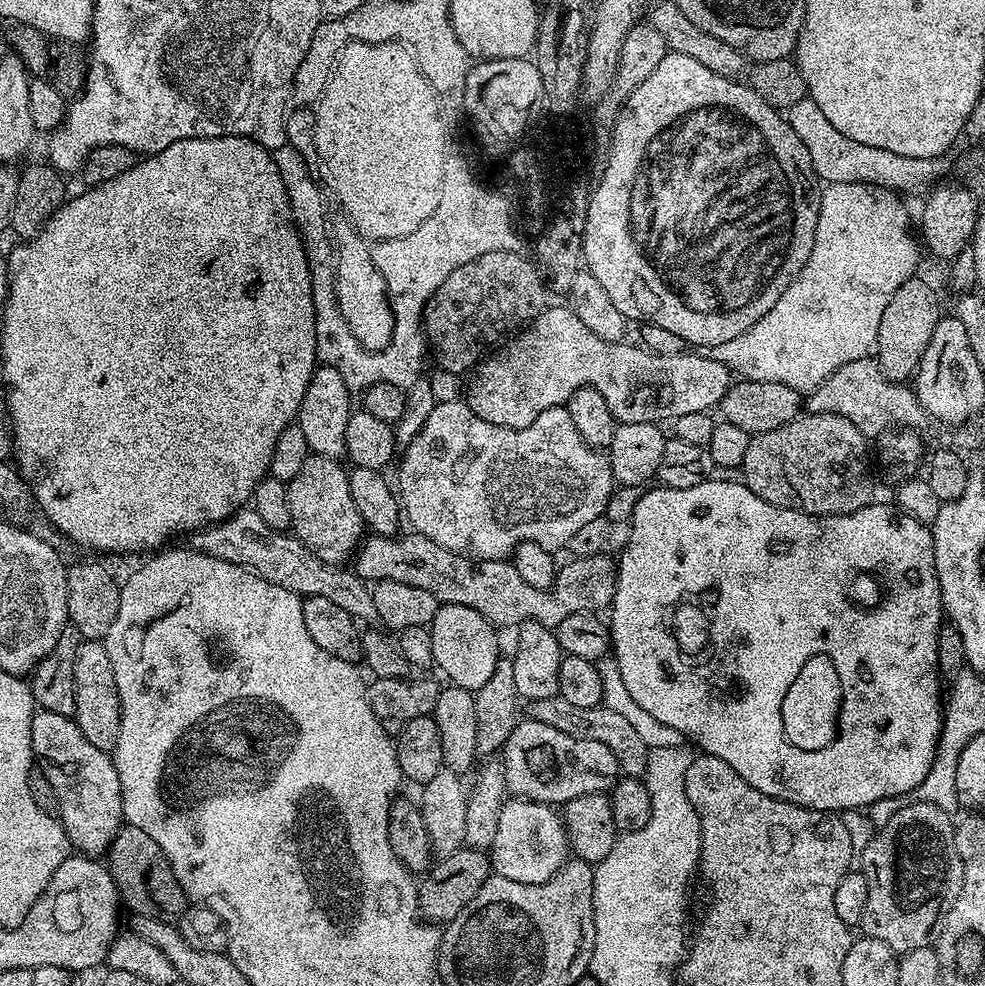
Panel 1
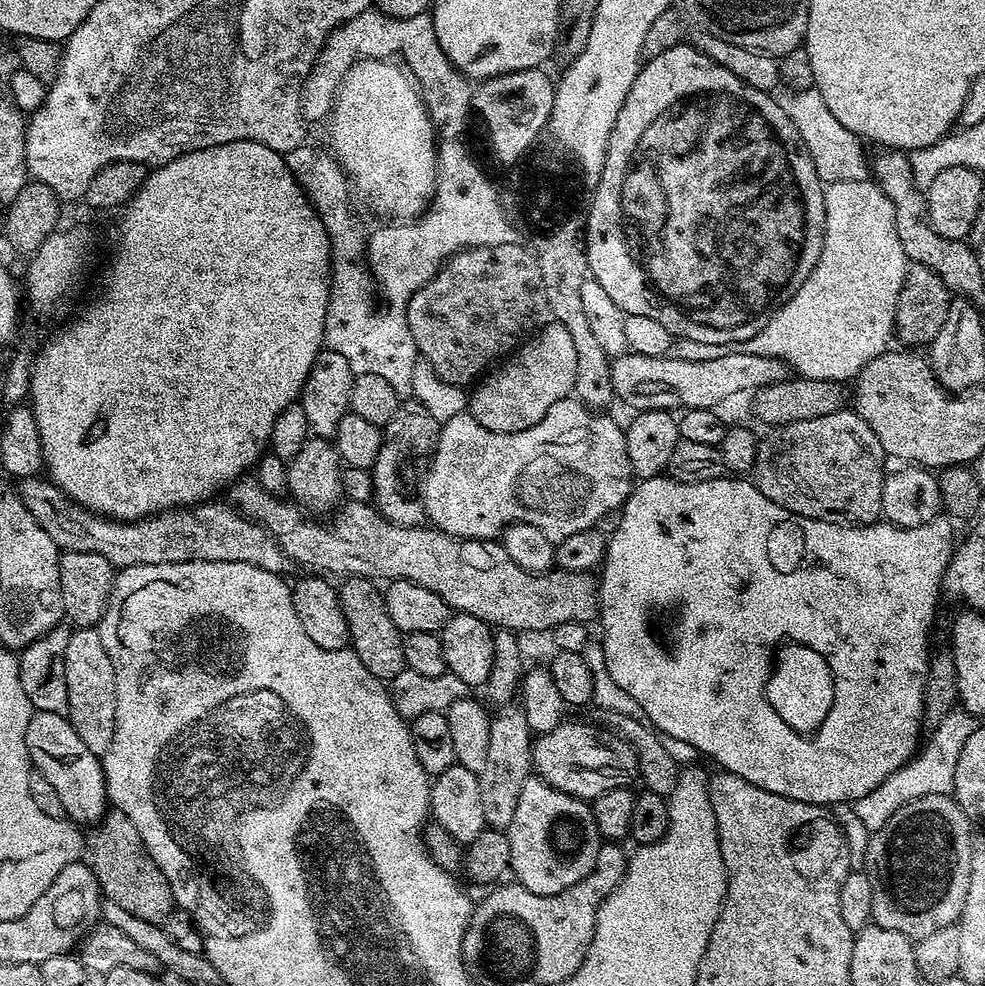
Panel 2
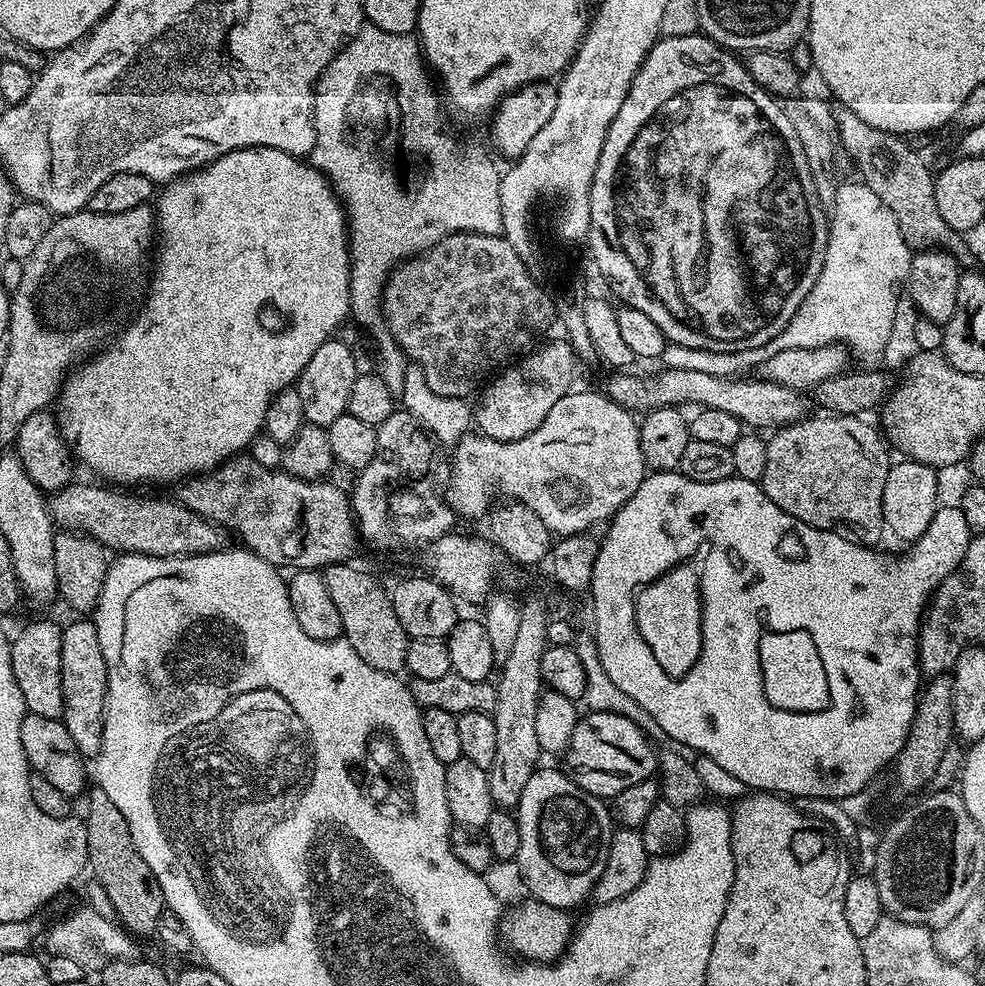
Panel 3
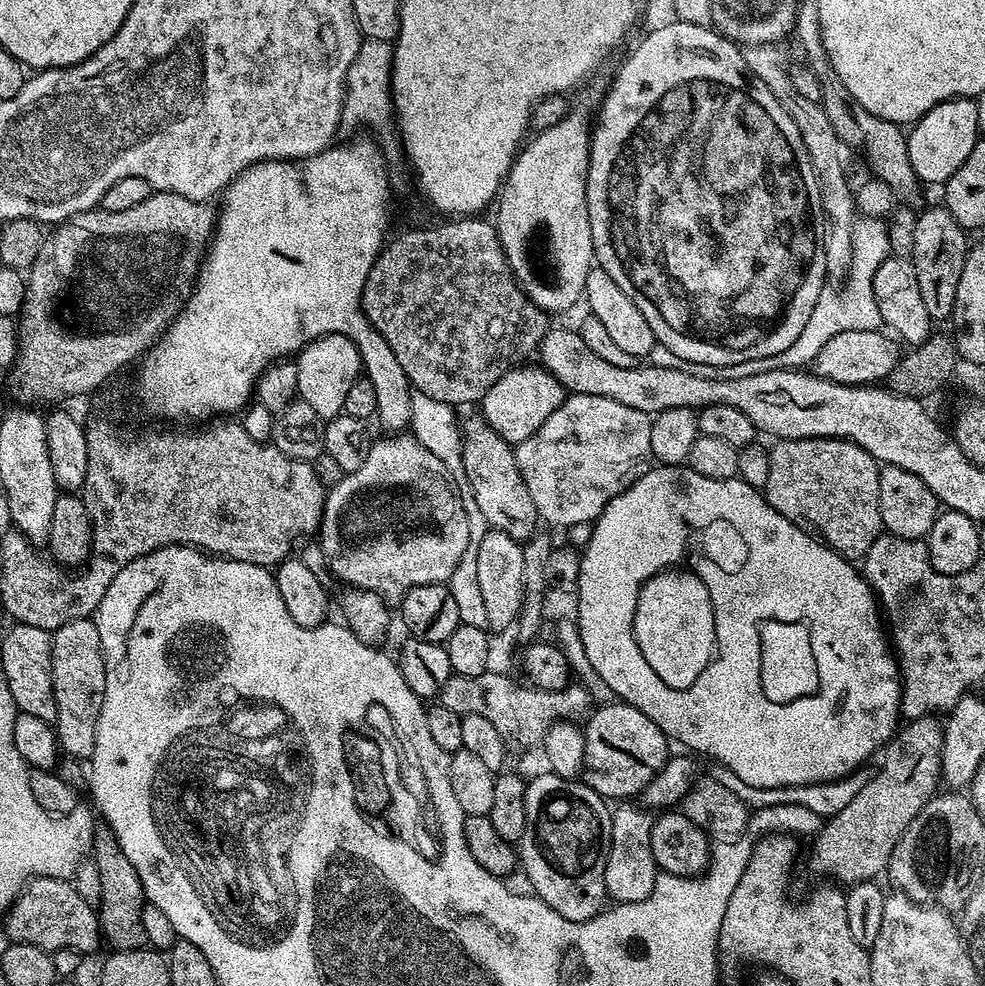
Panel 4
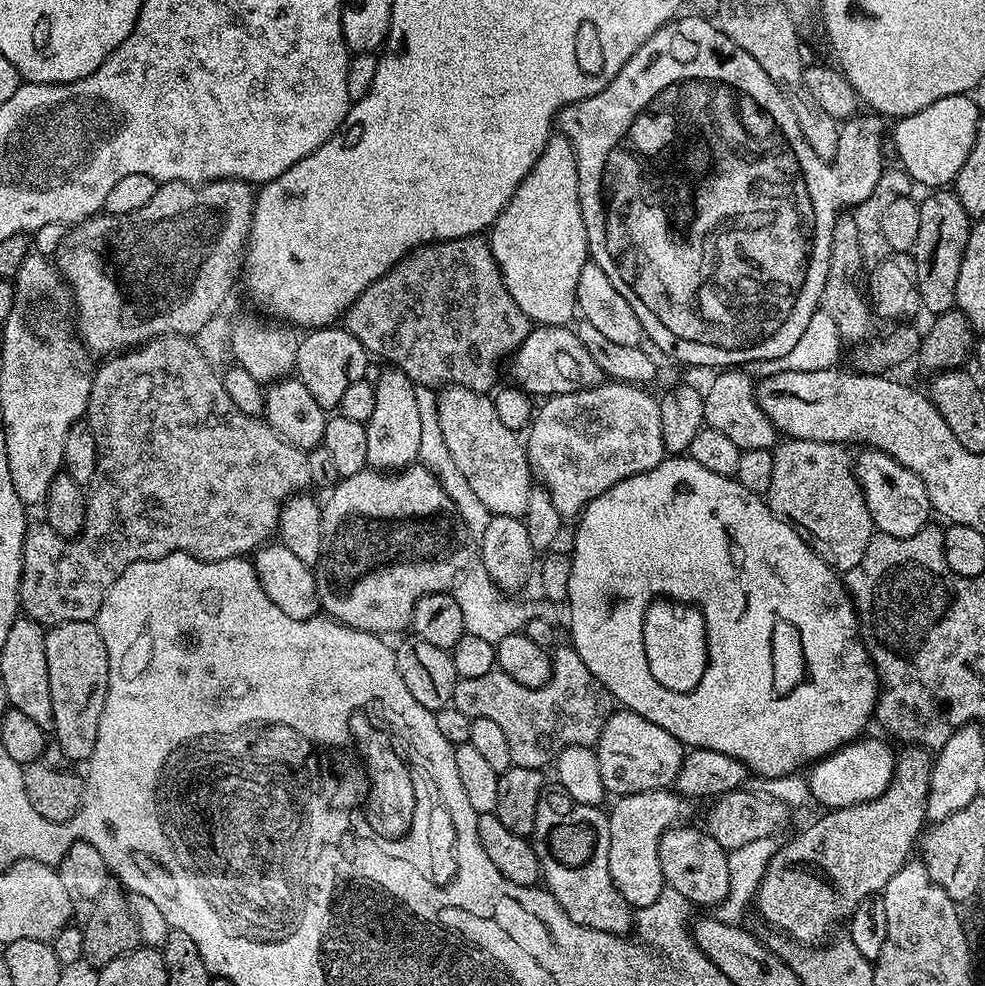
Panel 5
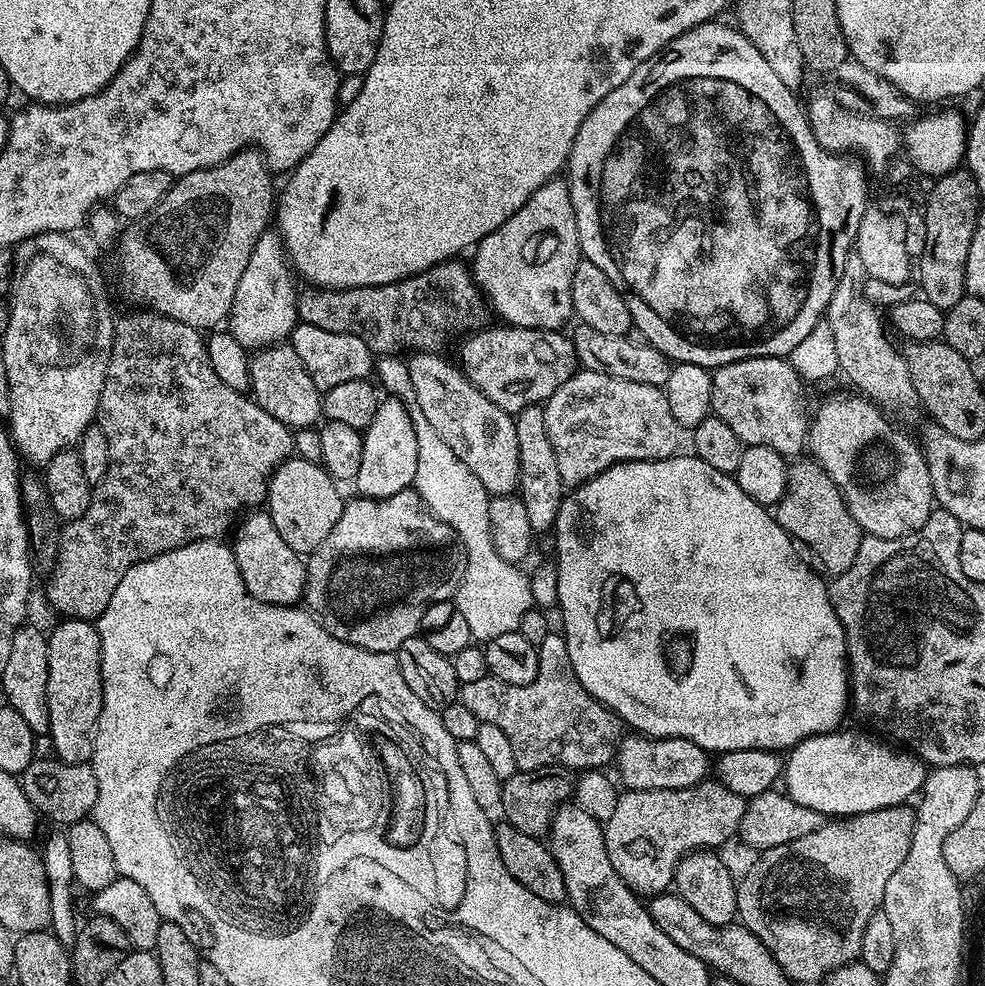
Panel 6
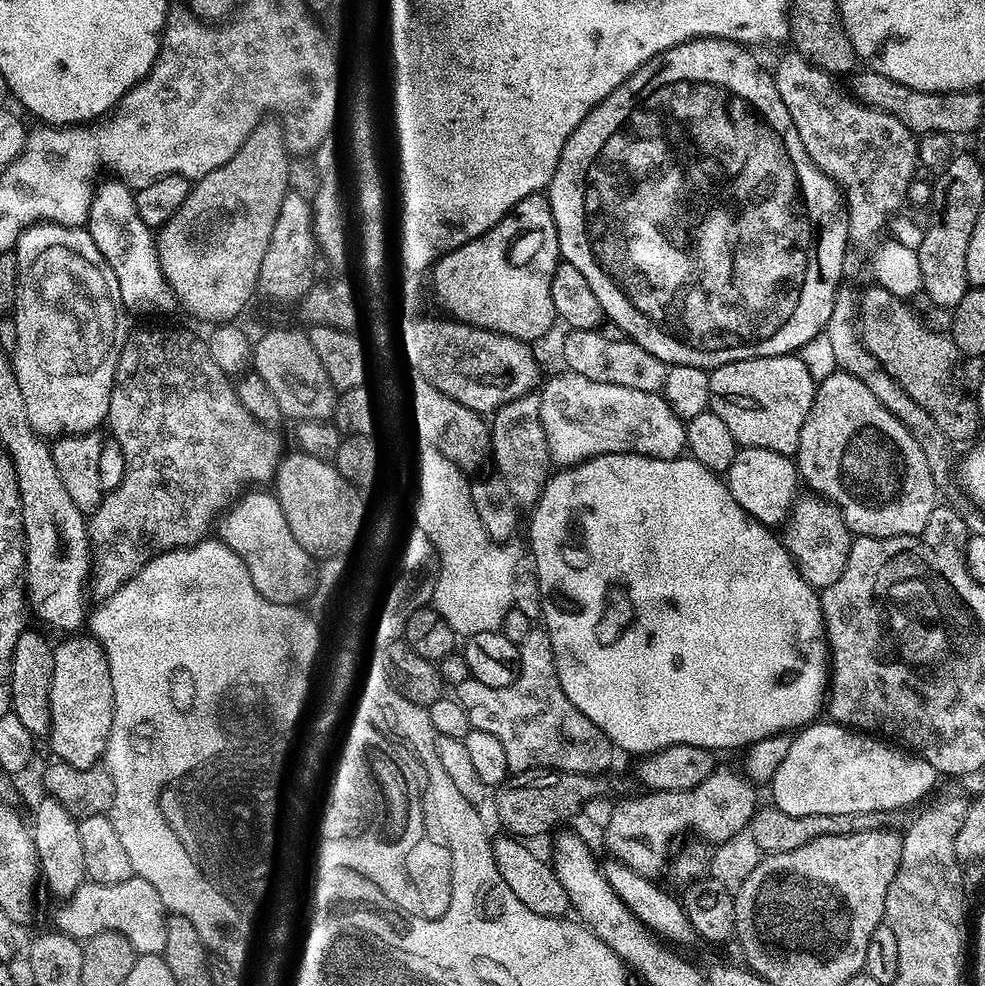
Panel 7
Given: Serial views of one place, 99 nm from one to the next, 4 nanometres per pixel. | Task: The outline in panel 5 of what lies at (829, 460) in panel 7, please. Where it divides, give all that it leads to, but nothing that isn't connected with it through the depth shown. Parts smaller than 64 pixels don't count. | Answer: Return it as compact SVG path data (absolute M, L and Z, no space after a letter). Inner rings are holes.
M868 448L854 460L856 480L860 484L862 494L866 498L866 510L870 510L870 518L877 533L894 538L910 538L910 534L918 534L928 523L928 512L933 511L930 498L926 494L926 486L914 470L906 470L906 466L898 463L893 456L887 456L877 448Z

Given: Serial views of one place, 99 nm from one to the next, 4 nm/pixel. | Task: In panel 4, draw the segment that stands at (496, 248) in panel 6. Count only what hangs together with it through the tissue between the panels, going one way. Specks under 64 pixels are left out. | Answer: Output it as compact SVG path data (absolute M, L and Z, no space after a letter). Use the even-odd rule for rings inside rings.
M572 112L569 116L562 117L557 124L551 124L539 129L535 133L536 137L533 135L517 152L516 159L512 161L512 169L505 176L494 204L494 223L502 250L508 256L508 265L512 267L512 273L519 280L520 287L543 312L555 314L568 312L576 303L581 303L586 278L594 266L596 251L590 234L586 202L586 178L592 141L589 121L588 124L584 121L582 113ZM539 239L544 243L544 256L548 259L552 272L536 272L532 265L531 252L539 246Z

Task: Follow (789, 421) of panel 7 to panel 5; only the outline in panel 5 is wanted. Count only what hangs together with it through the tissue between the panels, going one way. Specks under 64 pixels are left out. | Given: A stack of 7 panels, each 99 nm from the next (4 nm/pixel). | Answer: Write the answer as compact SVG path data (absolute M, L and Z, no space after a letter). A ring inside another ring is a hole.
M717 371L707 388L703 393L704 423L707 427L719 430L721 434L726 434L726 438L733 440L734 446L738 446L741 450L771 449L777 443L776 428L758 406L754 380L747 371Z

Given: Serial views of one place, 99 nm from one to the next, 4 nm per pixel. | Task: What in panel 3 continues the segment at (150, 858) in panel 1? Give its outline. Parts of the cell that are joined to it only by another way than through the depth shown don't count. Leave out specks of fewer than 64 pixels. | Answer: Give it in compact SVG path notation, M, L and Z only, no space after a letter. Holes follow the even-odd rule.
M93 787L90 792L87 793L88 816L83 817L87 867L96 875L93 876L95 883L106 890L106 898L110 898L110 906L116 911L116 920L133 937L151 937L158 926L158 918L166 911L164 895L160 893L150 866L146 866L142 854L138 854L134 838L130 838L130 826L126 818L122 818L122 810L110 802L100 787Z

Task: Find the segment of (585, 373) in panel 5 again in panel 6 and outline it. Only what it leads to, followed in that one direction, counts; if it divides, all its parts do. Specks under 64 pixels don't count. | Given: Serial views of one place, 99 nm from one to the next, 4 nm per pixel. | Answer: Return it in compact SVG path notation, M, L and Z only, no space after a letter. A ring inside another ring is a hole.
M485 327L463 341L465 344L460 350L458 364L464 377L502 411L515 414L531 404L543 405L554 394L554 390L558 390L558 386L562 386L578 371L576 351L571 339L563 331L492 327Z

